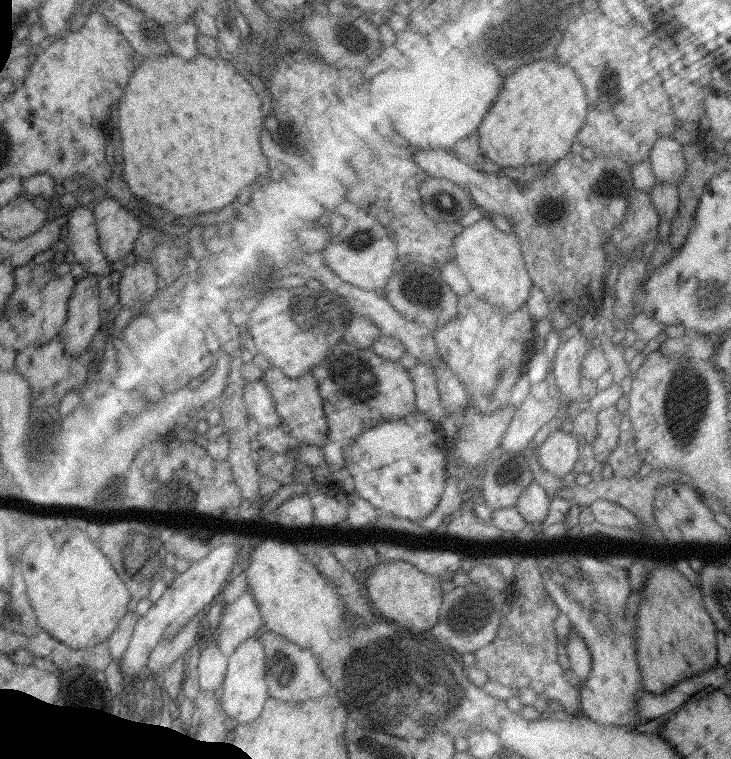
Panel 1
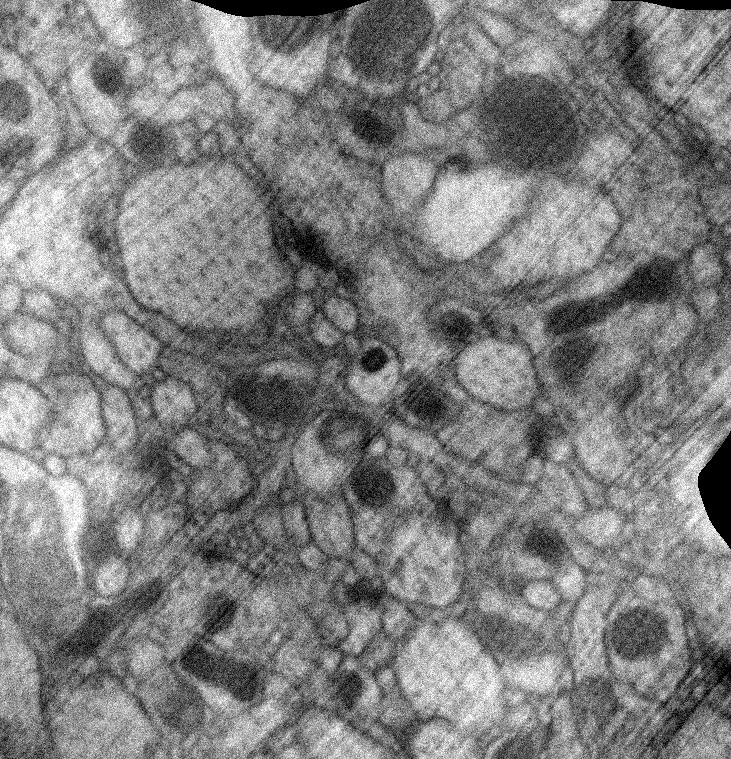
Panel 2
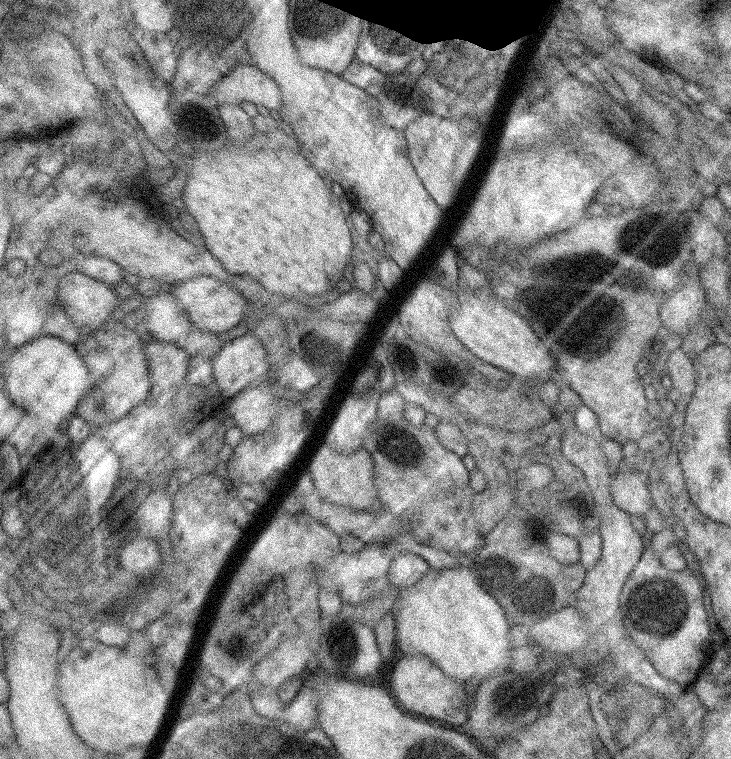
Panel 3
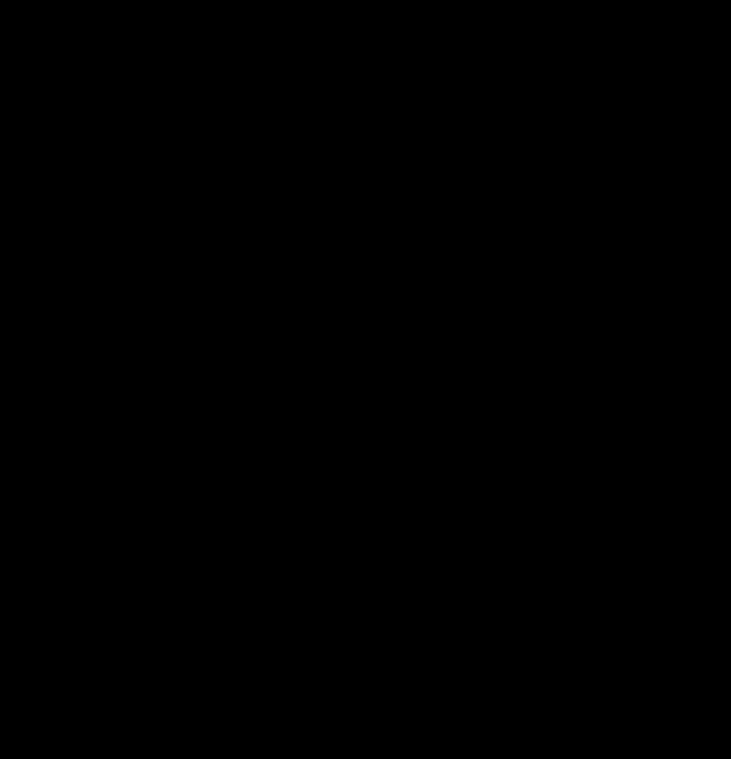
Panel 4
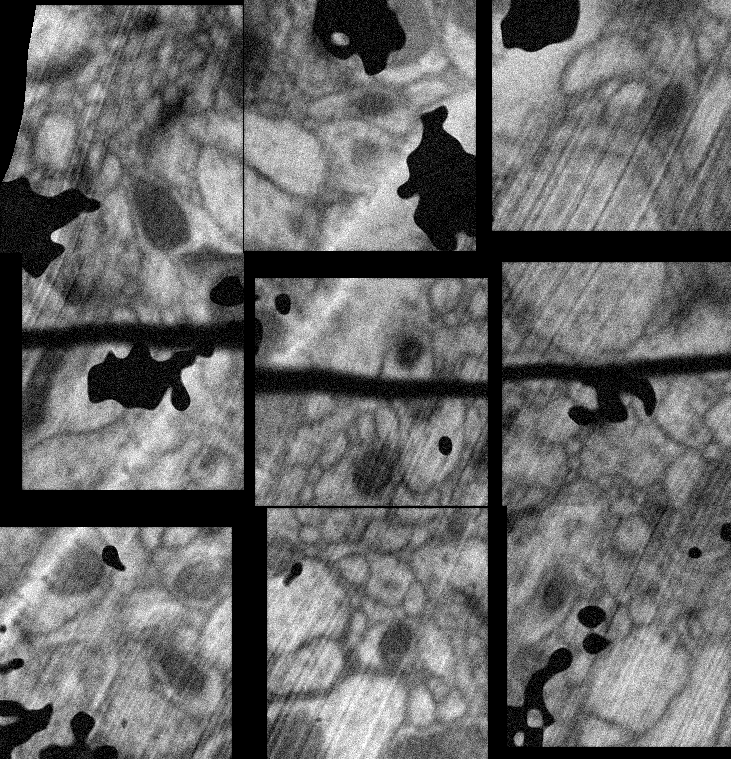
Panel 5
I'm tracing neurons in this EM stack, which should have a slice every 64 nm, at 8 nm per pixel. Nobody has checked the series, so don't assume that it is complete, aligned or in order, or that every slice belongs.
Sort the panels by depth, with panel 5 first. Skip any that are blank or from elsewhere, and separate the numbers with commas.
5, 3, 2, 1

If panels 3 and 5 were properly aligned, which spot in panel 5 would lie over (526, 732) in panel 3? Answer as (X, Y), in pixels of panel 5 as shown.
(171, 710)

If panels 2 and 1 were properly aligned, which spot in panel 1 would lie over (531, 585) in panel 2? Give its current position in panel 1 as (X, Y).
(502, 511)

